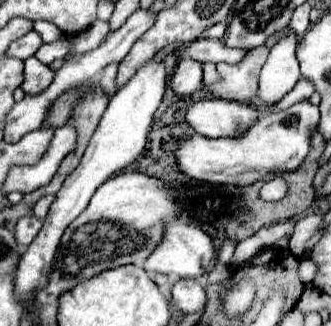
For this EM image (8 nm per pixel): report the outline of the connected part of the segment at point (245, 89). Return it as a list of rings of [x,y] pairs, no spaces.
[[[267,46],[253,48],[241,64],[217,64],[219,74],[223,76],[221,82],[207,86],[217,98],[227,100],[249,100],[257,92],[257,80],[261,62],[265,62],[265,56],[269,54]]]

